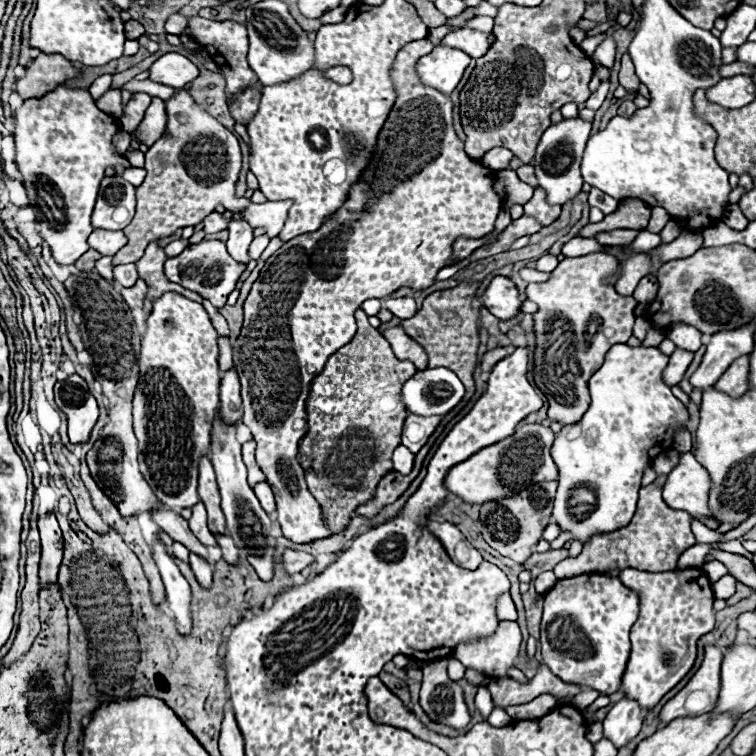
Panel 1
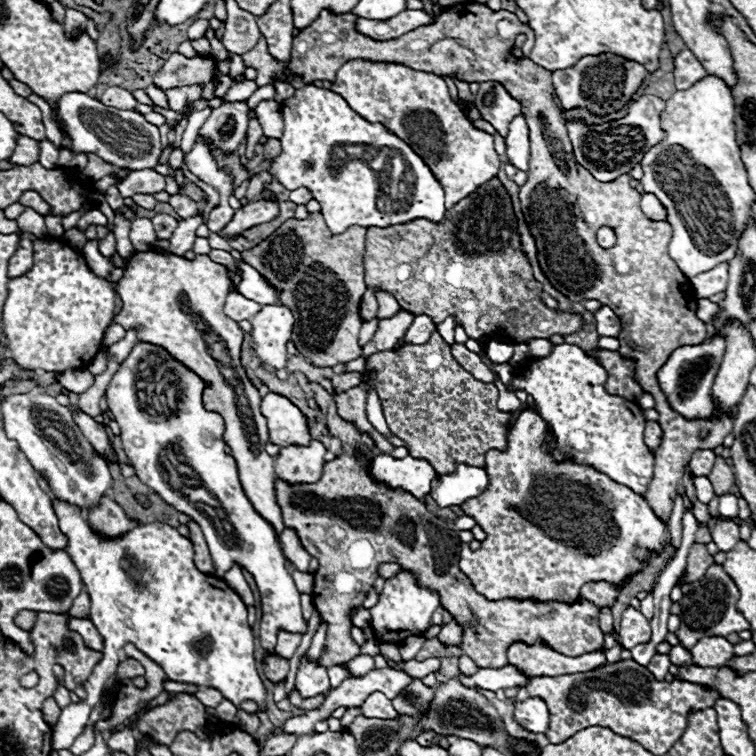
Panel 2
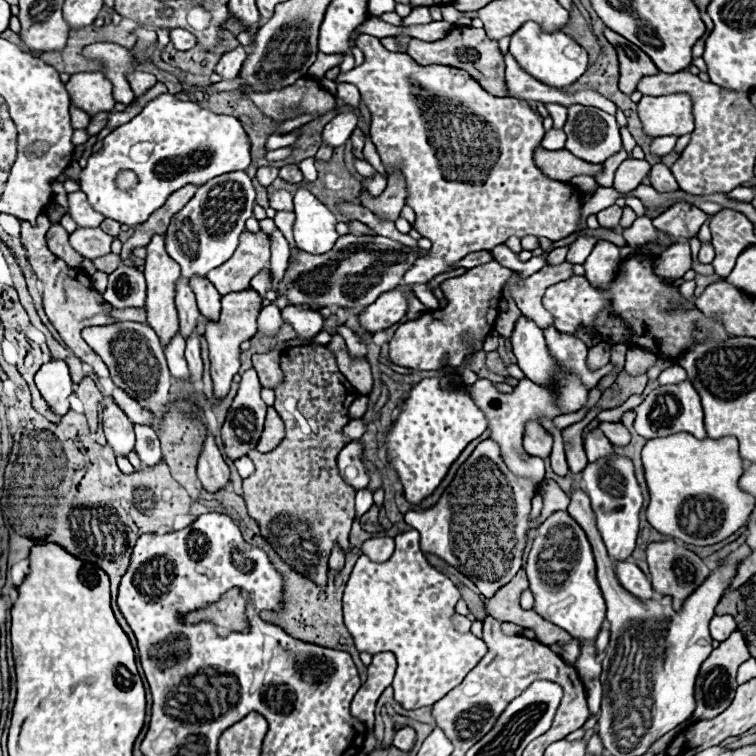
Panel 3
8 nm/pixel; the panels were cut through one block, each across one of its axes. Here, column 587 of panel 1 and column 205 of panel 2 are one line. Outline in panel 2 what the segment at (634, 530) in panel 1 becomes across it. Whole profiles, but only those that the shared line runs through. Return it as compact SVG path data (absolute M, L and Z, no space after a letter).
M190 522L188 528L190 528L190 540L194 544L194 552L196 552L196 556L194 556L196 568L200 568L200 572L214 574L214 564L212 564L212 558L210 558L210 552L208 552L208 546L206 546L200 526L196 522Z

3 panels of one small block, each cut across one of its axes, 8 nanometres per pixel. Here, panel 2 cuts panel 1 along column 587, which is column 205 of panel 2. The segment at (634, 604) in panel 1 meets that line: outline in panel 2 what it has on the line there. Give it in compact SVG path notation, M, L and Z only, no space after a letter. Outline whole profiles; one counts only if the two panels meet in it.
M52 498L52 506L56 508L60 530L64 530L68 538L64 550L80 570L84 588L90 596L90 620L92 624L96 624L96 630L104 638L102 660L94 666L92 674L84 682L84 688L88 692L86 700L71 703L63 708L58 722L52 728L54 750L70 748L74 740L84 732L89 716L100 700L106 680L116 674L116 666L120 662L118 652L126 642L132 642L136 648L140 648L174 682L196 684L198 688L214 688L236 708L244 700L254 700L262 708L266 706L266 690L254 660L254 636L248 626L246 604L222 578L204 574L194 566L194 544L188 538L178 534L176 528L160 522L134 526L120 538L104 538L102 534L96 534L92 530L88 520L82 516L82 510L74 504L64 504L62 500Z

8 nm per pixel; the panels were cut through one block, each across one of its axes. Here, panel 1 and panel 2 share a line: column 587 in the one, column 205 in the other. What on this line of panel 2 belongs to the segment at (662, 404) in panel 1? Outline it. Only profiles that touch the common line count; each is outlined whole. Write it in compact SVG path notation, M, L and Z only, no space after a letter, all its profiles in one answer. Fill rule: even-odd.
M138 342L128 358L120 364L118 372L112 376L112 382L106 388L106 402L112 418L120 426L120 440L128 462L134 464L136 476L148 484L162 500L172 504L178 512L188 514L204 532L204 540L210 548L210 556L216 566L216 576L222 576L224 570L230 570L232 564L246 568L260 590L262 602L262 620L260 620L260 644L272 654L276 646L278 630L306 634L308 624L300 612L300 592L294 586L290 570L286 568L286 558L280 550L280 538L274 528L264 522L264 518L252 508L244 488L238 480L236 460L224 452L226 444L222 440L224 422L218 414L206 412L202 406L204 382L190 372L186 366L176 362L166 350ZM168 444L180 448L188 464L194 468L198 478L204 482L204 488L220 502L226 522L234 528L230 534L216 532L212 520L186 496L178 494L164 478L158 464L158 454Z

